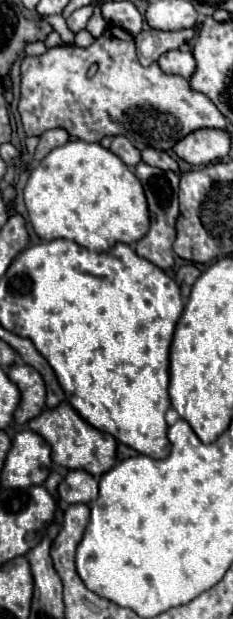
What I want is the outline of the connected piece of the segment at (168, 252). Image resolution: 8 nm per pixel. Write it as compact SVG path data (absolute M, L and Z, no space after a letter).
M146 163L136 165L134 175L142 181L144 193L148 199L148 209L150 209L150 231L136 243L136 253L160 269L170 269L174 265L174 253L172 253L172 243L176 237L176 217L178 217L178 175L174 171L162 171L158 167L150 167Z

